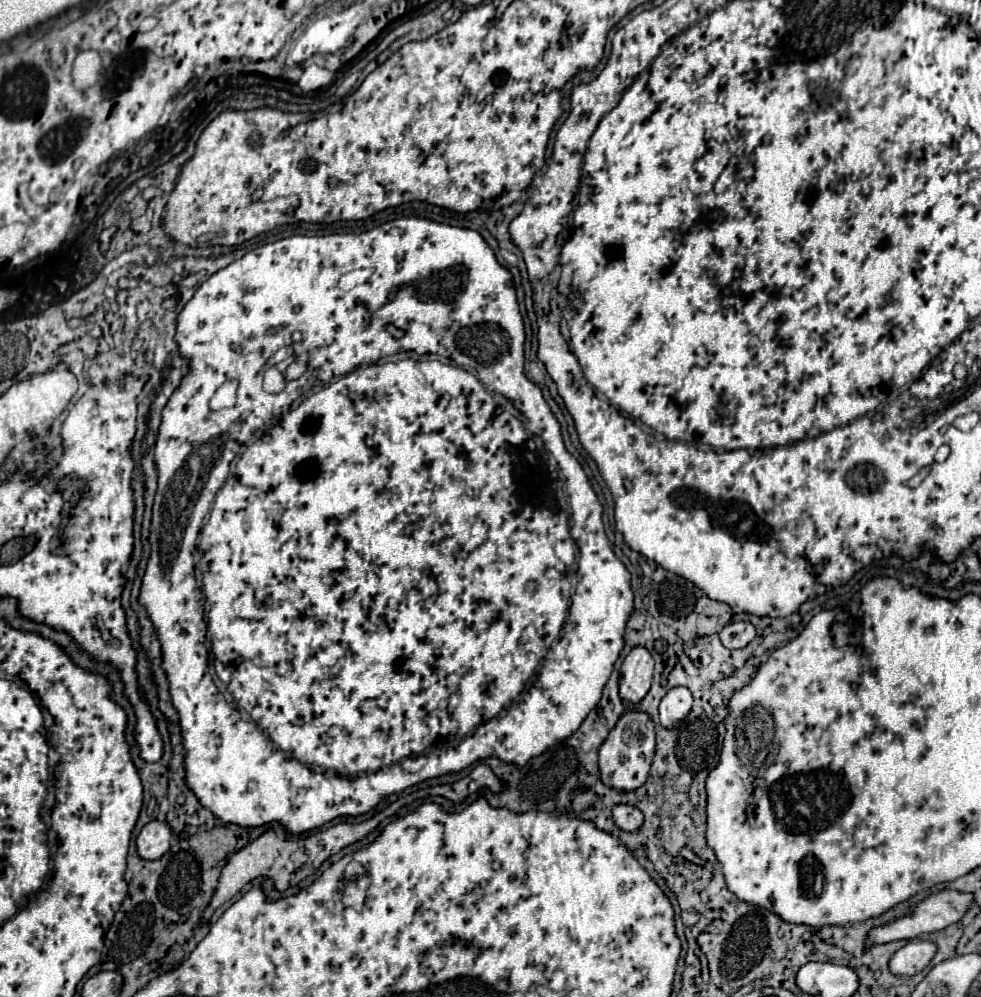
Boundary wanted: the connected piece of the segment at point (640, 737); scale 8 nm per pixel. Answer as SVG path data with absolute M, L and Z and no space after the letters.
M642 711L624 713L616 727L610 731L608 739L600 747L600 779L604 785L618 791L634 791L642 787L648 779L650 763L654 757L654 723Z

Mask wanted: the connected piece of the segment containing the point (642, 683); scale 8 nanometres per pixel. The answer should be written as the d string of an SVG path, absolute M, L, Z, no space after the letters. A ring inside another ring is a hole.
M634 647L620 669L620 699L640 703L650 691L654 659L644 647Z

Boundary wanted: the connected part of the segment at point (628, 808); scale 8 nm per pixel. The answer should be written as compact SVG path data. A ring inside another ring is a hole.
M616 805L614 807L614 821L622 831L638 831L642 827L644 815L640 809L632 805Z

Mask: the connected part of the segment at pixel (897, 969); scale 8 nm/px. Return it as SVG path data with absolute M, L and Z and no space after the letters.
M914 939L914 941L908 941L892 955L888 967L896 977L916 975L930 963L934 953L936 953L936 945L932 941Z

